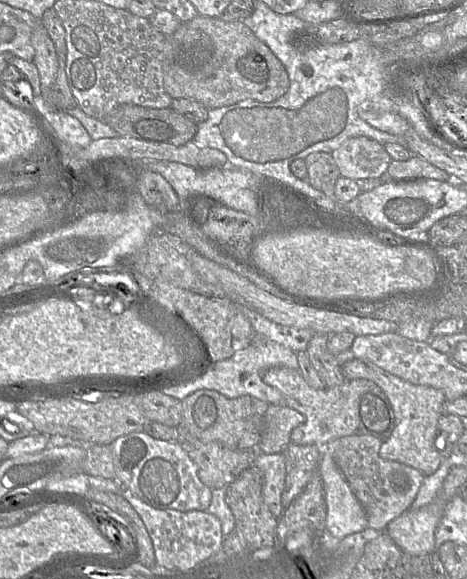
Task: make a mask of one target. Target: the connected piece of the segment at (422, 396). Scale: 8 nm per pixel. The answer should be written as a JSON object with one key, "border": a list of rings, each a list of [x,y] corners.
{"border":[[[354,358],[341,366],[346,380],[366,379],[375,383],[388,398],[395,416],[395,428],[383,441],[380,456],[384,460],[397,461],[420,471],[425,477],[439,468],[442,456],[434,448],[438,420],[444,413],[446,396],[440,389],[415,385],[378,367],[367,359]]]}

